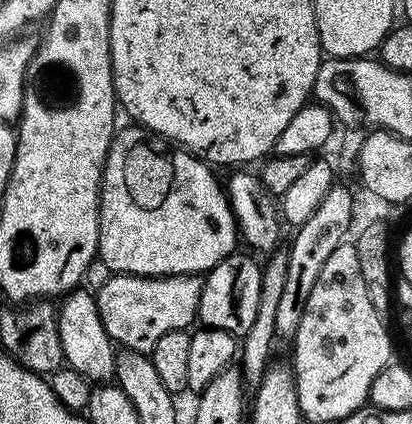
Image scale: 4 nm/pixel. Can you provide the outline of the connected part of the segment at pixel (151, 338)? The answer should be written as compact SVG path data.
M114 273L95 294L103 328L118 347L148 354L155 348L159 336L166 332L189 330L198 321L201 283L202 279L196 274L140 278L138 274Z

